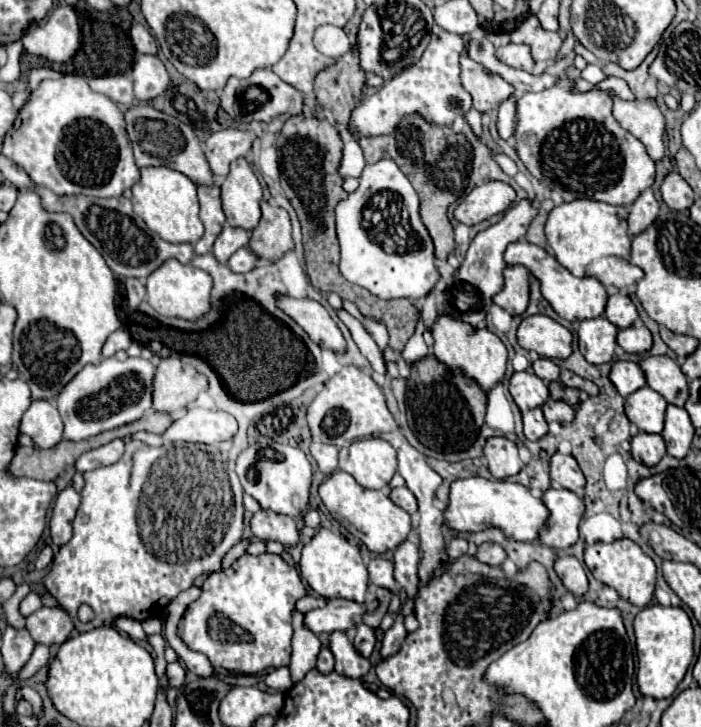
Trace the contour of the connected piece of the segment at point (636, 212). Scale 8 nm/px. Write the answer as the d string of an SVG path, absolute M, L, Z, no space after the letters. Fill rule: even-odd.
M644 190L640 198L628 208L628 234L634 238L642 234L656 218L658 218L658 202L652 194L652 190Z

